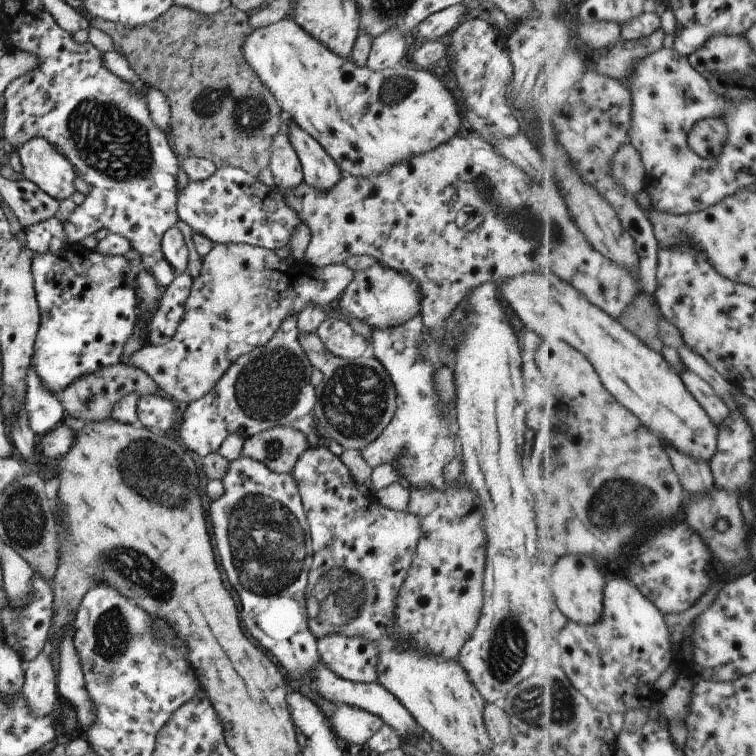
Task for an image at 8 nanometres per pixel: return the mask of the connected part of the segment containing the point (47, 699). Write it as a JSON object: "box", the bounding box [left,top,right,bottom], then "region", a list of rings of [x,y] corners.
{"box":[21,649,57,717],"region":[[[48,649],[25,664],[24,679],[21,695],[32,713],[38,717],[50,714],[56,706],[57,672],[55,659]]]}

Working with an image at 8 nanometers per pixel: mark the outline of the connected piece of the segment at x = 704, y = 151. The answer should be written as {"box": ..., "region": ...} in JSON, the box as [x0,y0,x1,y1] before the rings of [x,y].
{"box":[689,118,728,158],"region":[[[720,118],[704,120],[702,124],[696,124],[689,142],[700,156],[718,158],[724,150],[724,144],[728,142],[728,126]]]}

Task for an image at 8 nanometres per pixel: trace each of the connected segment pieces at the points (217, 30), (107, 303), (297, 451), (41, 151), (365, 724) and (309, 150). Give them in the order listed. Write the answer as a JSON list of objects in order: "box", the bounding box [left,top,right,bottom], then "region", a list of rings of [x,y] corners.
[{"box":[90,5,284,176],"region":[[[173,5],[155,22],[142,27],[129,28],[120,22],[101,18],[92,19],[90,28],[98,28],[113,40],[114,51],[128,60],[145,86],[160,90],[170,106],[171,124],[167,132],[176,155],[209,159],[217,169],[224,166],[239,167],[254,176],[269,167],[271,147],[284,113],[276,98],[260,81],[258,74],[243,58],[242,44],[251,32],[248,16],[231,5],[215,14],[201,14],[194,10]]]},{"box":[31,243,138,396],"region":[[[68,243],[58,253],[36,253],[31,272],[41,317],[31,365],[43,388],[60,396],[82,376],[118,365],[138,322],[136,270],[130,262]]]},{"box":[242,426,312,473],"region":[[[274,426],[244,438],[242,457],[263,463],[271,472],[292,473],[304,452],[312,448],[303,433],[291,427]]]},{"box":[18,137,76,202],"region":[[[35,137],[18,148],[18,153],[24,178],[58,202],[72,197],[76,170],[52,144]]]},{"box":[329,704,384,747],"region":[[[346,704],[337,705],[338,708],[329,718],[336,739],[363,747],[384,724],[378,716],[370,712]]]},{"box":[289,119,344,191],"region":[[[291,119],[289,140],[300,160],[304,179],[310,187],[318,191],[333,188],[344,176],[337,163],[326,150]]]}]

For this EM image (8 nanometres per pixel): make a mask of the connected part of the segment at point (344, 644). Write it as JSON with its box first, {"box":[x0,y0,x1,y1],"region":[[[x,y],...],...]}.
{"box":[317,634,376,683],"region":[[[330,634],[317,640],[319,660],[335,676],[354,683],[375,683],[376,648],[359,637]]]}

